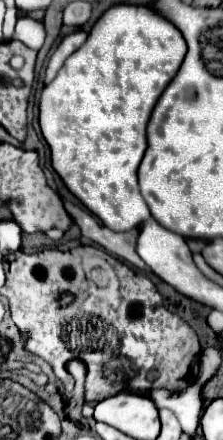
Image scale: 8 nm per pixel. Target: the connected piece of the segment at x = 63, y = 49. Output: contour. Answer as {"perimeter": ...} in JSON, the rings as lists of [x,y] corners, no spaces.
{"perimeter":[[[80,29],[80,31],[74,31],[74,33],[70,33],[70,35],[66,35],[66,37],[62,39],[62,43],[58,45],[58,49],[52,53],[52,57],[50,57],[50,61],[48,61],[44,83],[50,83],[50,81],[56,77],[58,69],[60,69],[60,67],[64,65],[64,61],[86,41],[86,37],[88,37],[88,35]]]}

